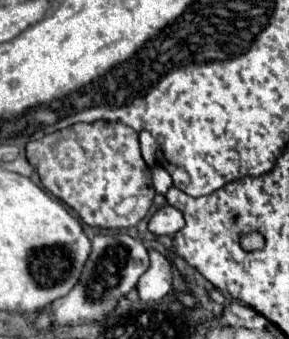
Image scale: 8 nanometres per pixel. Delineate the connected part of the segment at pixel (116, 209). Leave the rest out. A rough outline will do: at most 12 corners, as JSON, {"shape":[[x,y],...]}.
{"shape":[[98,120],[26,144],[42,186],[96,230],[156,196],[138,132]]}

